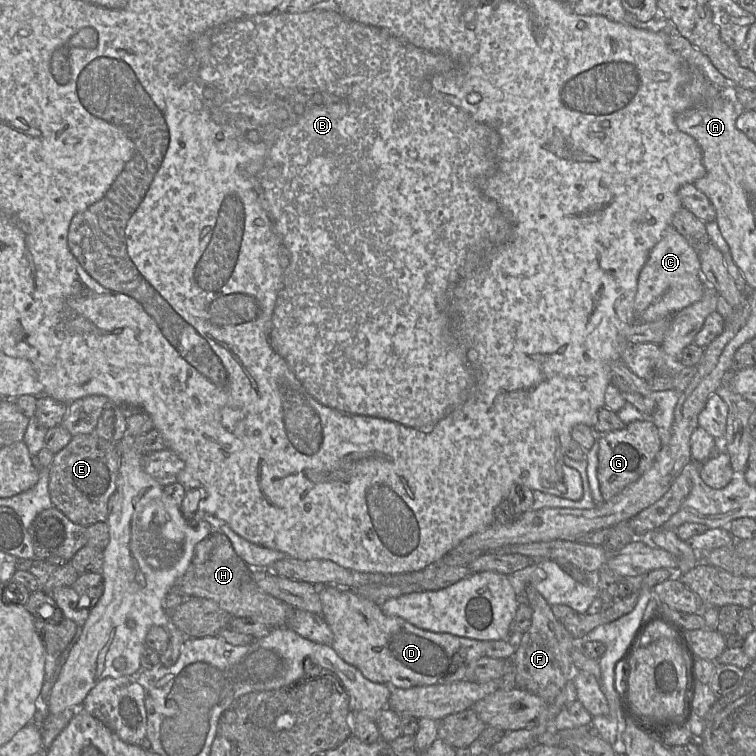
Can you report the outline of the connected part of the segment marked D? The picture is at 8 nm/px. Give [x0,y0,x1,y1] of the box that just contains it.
[318,585,486,689]

